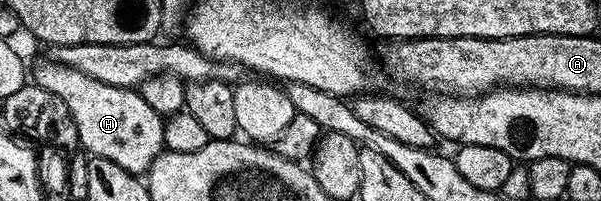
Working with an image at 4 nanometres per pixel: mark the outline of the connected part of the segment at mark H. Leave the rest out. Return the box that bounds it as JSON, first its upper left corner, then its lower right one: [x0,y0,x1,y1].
[35,62,165,176]

